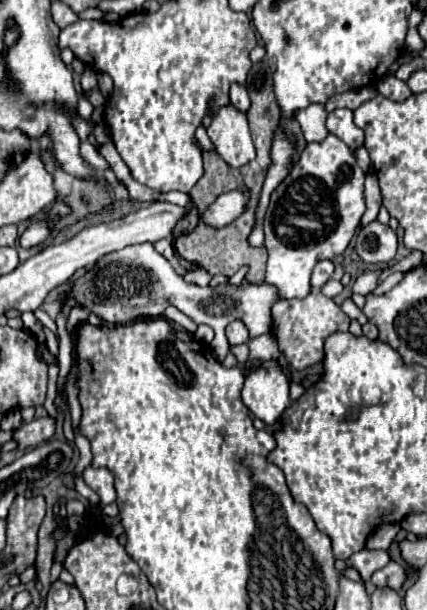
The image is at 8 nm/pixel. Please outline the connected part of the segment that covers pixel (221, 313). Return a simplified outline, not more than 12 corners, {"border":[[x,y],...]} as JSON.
{"border":[[152,244],[102,256],[58,296],[108,324],[160,318],[172,304],[216,336],[270,332],[278,290],[220,284],[202,292]]}

